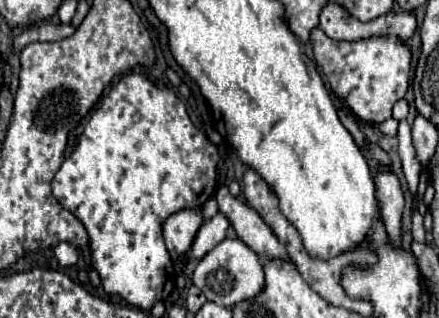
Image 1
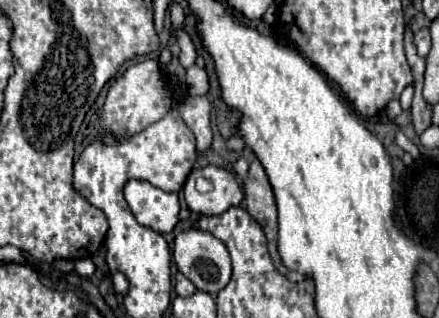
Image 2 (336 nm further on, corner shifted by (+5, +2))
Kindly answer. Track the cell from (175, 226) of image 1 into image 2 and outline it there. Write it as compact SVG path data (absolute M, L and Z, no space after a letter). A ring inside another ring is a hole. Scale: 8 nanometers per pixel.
M128 180L124 184L124 198L134 218L146 228L156 232L172 232L178 224L178 194L164 192L146 180Z

